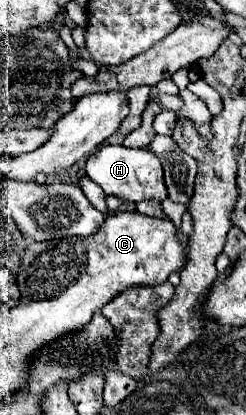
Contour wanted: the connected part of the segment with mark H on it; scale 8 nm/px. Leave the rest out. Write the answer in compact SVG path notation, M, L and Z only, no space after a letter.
M101 146L91 158L87 158L87 176L103 188L107 196L115 196L121 202L137 204L141 200L165 200L167 188L163 182L163 166L149 148L125 148L125 146Z

